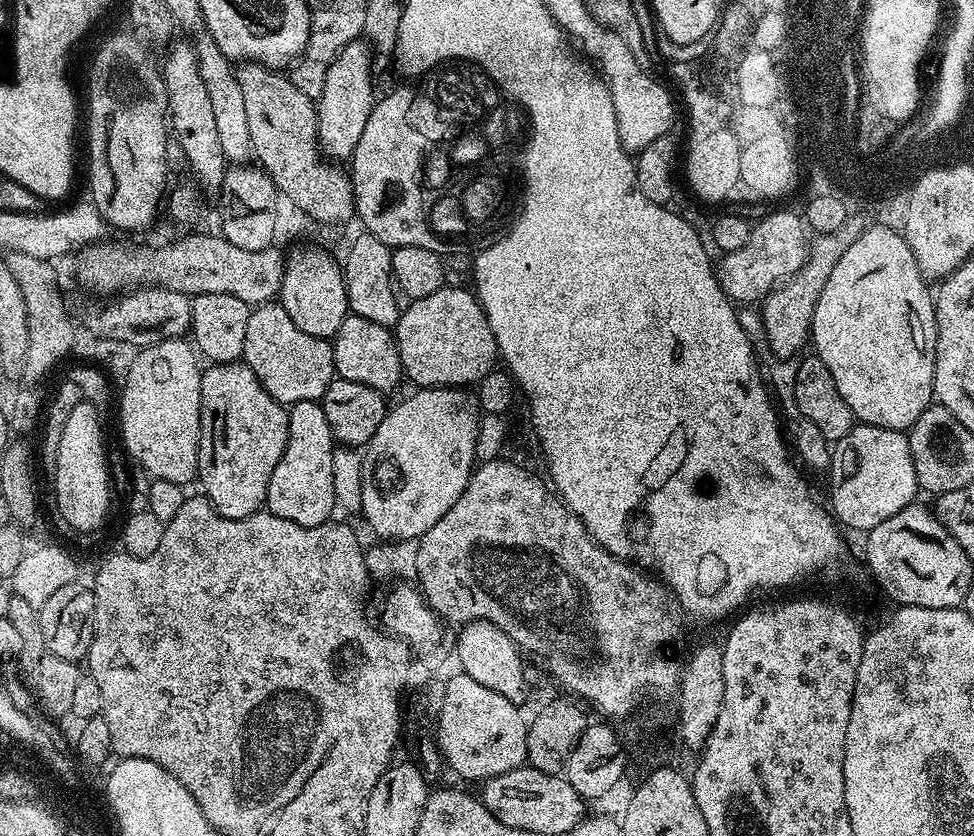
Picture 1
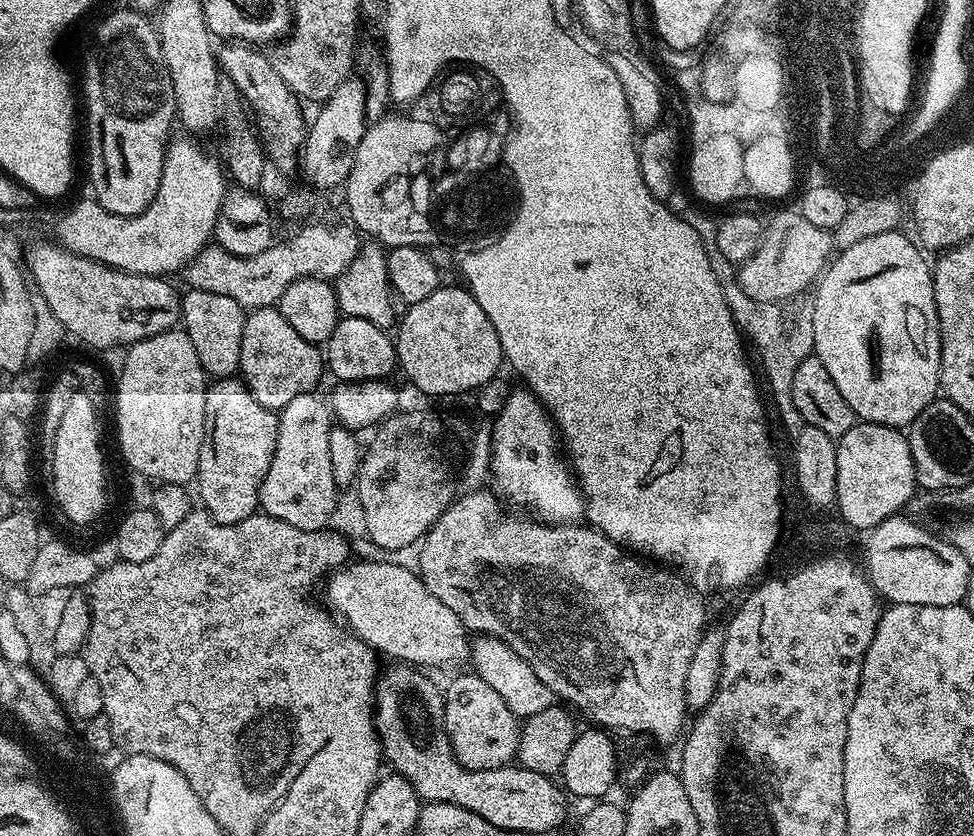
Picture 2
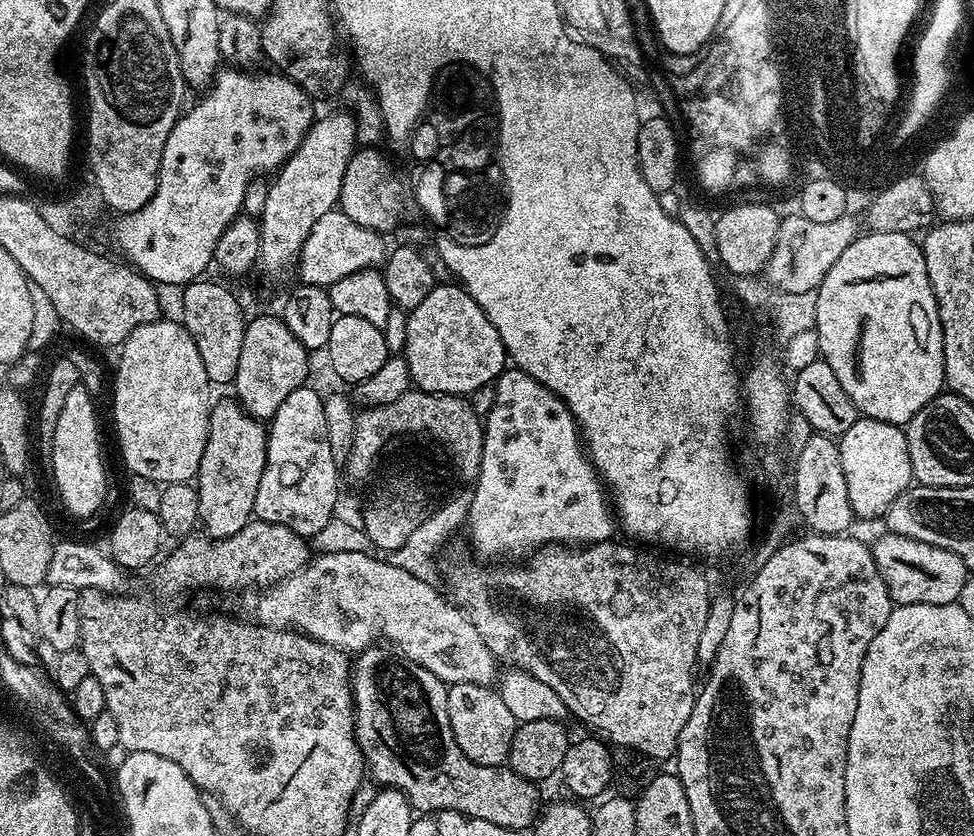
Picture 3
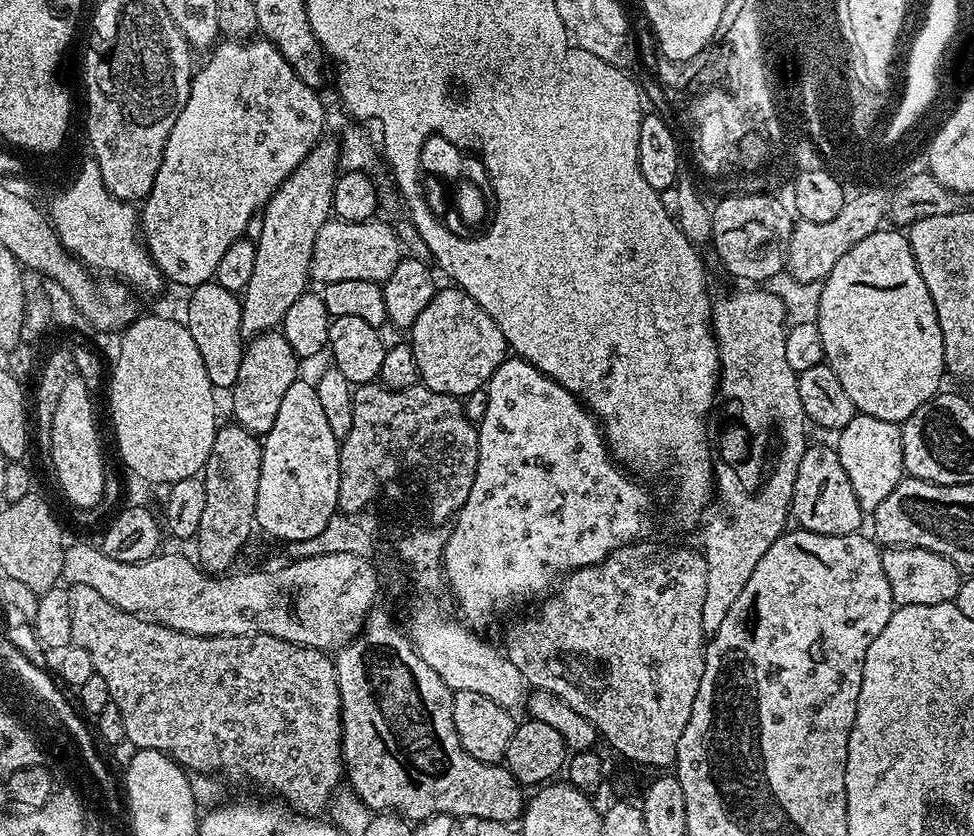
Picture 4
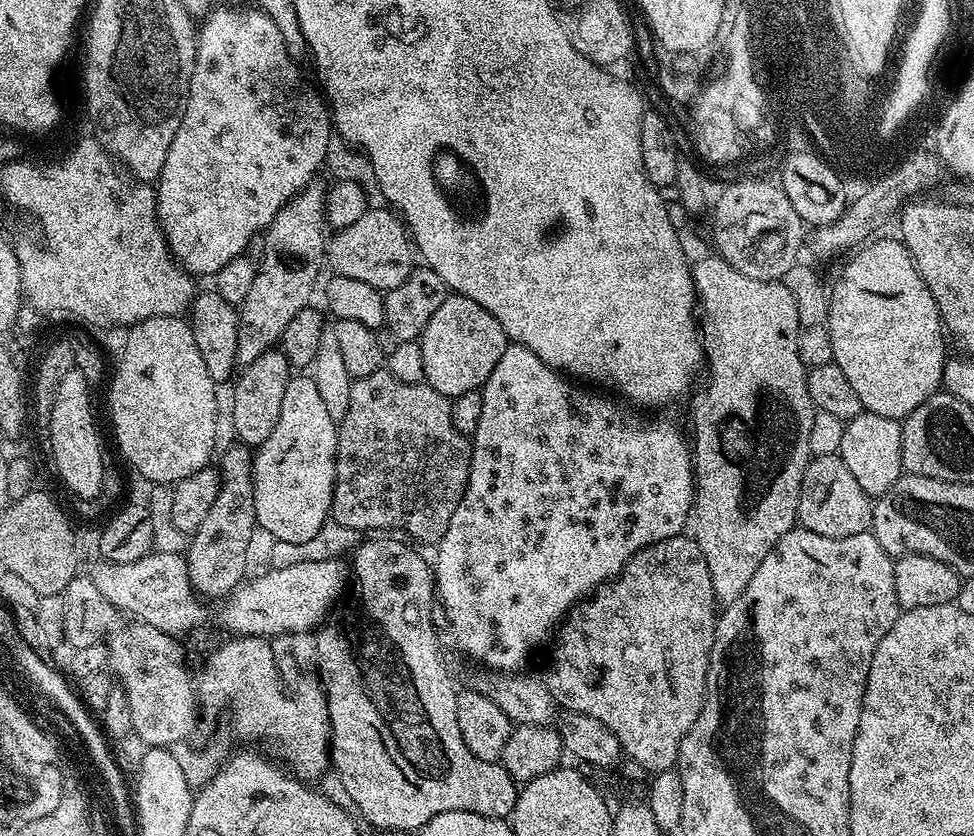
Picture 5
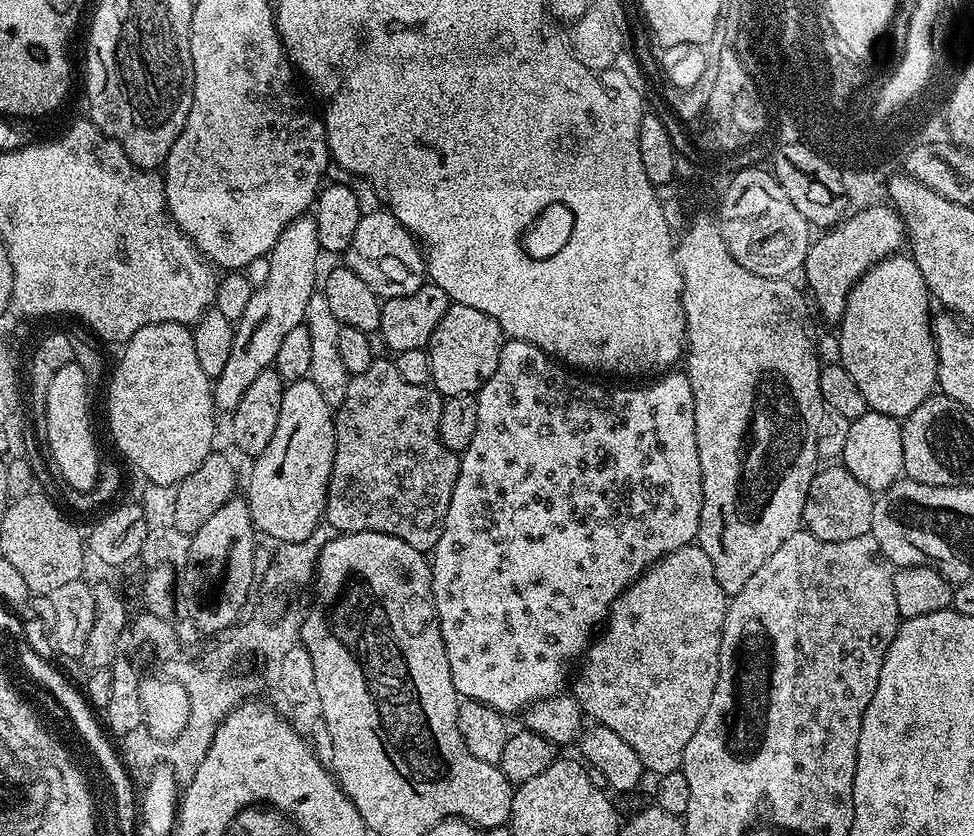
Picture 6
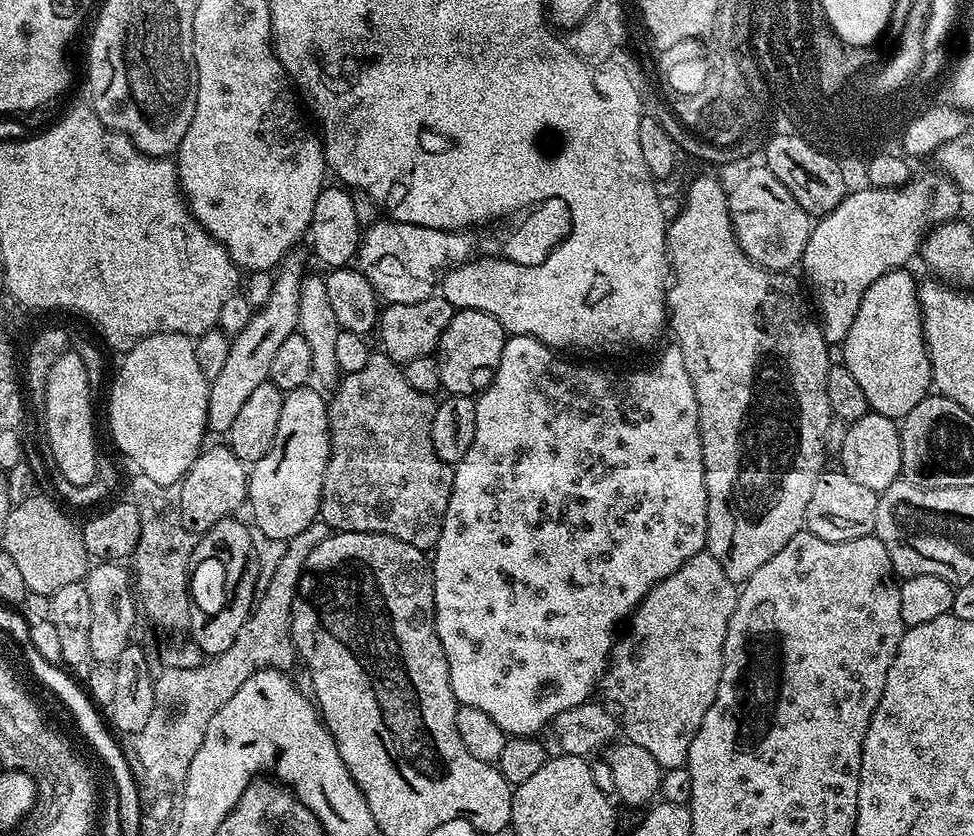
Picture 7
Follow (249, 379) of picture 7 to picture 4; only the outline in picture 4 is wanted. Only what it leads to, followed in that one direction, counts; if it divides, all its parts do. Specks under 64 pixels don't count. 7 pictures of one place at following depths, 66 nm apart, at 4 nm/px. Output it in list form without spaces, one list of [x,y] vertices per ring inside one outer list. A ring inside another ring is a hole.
[[[322,138],[312,149],[306,158],[278,186],[278,190],[269,198],[262,209],[264,221],[260,224],[260,237],[255,237],[256,257],[254,258],[254,274],[250,274],[250,282],[242,293],[242,334],[246,338],[261,336],[264,332],[279,329],[284,322],[286,310],[309,287],[312,275],[312,255],[314,254],[314,242],[318,230],[322,230],[324,223],[333,215],[332,199],[334,198],[334,186],[338,179],[340,168],[340,145],[335,139]]]

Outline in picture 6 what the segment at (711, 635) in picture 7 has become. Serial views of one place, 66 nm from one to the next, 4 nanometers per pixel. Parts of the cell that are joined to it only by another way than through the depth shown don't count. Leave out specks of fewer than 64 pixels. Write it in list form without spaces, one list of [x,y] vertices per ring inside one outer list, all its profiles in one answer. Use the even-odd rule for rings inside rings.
[[[696,542],[682,546],[676,552],[666,554],[661,560],[656,560],[652,563],[615,600],[602,631],[589,643],[587,652],[584,653],[579,661],[578,671],[570,684],[570,692],[571,695],[575,696],[577,702],[580,703],[580,709],[585,712],[587,717],[592,719],[593,716],[596,719],[593,721],[597,725],[614,730],[614,734],[618,734],[618,738],[622,738],[622,742],[627,742],[629,746],[634,746],[634,750],[638,750],[638,758],[642,758],[645,769],[649,773],[656,772],[655,775],[657,777],[681,771],[684,755],[686,754],[686,745],[690,743],[690,738],[694,738],[694,730],[698,730],[698,726],[702,726],[702,718],[706,718],[706,710],[710,710],[710,702],[714,698],[714,686],[718,682],[722,630],[726,622],[729,599],[729,593],[724,592],[718,582],[718,574],[714,574],[714,565],[711,564],[710,558],[706,558],[706,550],[702,550],[699,543]]]

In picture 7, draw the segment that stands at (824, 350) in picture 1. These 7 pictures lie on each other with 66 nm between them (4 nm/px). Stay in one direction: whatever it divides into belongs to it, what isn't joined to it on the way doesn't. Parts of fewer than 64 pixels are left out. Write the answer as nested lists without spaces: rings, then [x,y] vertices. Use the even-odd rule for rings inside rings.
[[[897,270],[882,274],[868,290],[858,306],[853,325],[846,334],[843,343],[845,360],[843,367],[854,374],[862,394],[866,394],[866,402],[871,411],[882,414],[886,418],[899,421],[922,398],[930,395],[932,388],[932,367],[928,357],[928,348],[924,344],[924,323],[920,317],[920,297],[918,295],[918,280],[908,273],[908,270]]]

